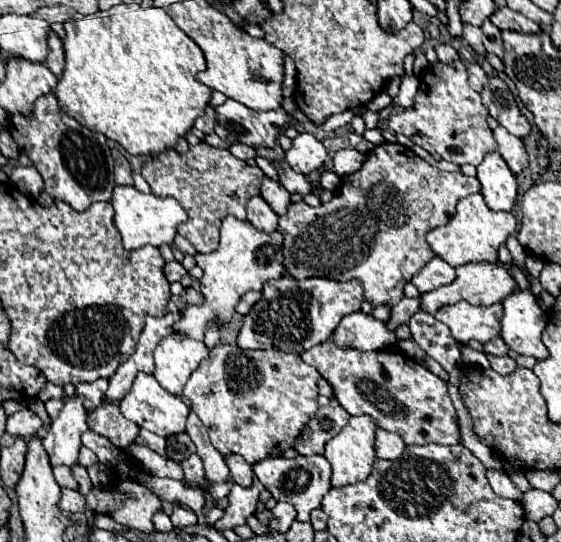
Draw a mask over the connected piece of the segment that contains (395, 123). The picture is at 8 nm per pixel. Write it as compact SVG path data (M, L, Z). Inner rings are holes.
M436 62L420 74L418 94L414 104L388 118L388 128L396 134L404 134L414 144L422 146L430 154L440 154L448 162L478 166L488 152L496 150L496 140L486 124L488 110L484 108L480 94L474 92L468 82L456 82L456 64Z

